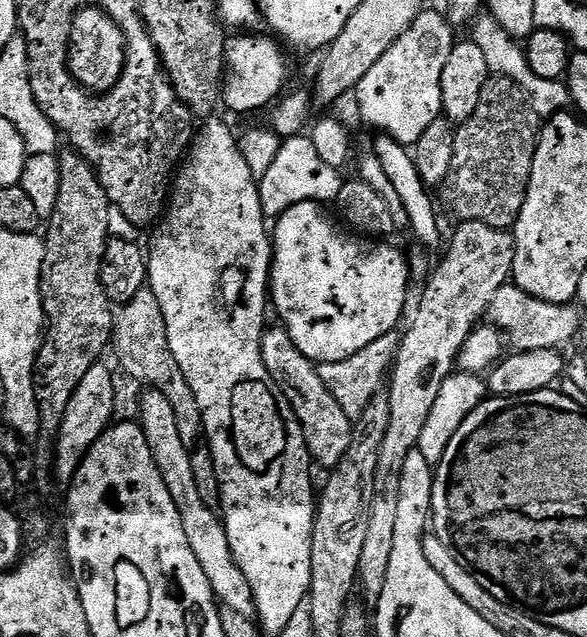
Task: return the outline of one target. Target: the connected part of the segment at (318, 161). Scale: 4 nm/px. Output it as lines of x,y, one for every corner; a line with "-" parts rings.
297,135
287,138
281,144
278,155
266,175
258,180
260,186
260,202
265,218
275,219
283,215
287,209
298,203
319,201
321,203
335,202
338,191
344,185
345,178
340,177
341,170
318,155
311,136

